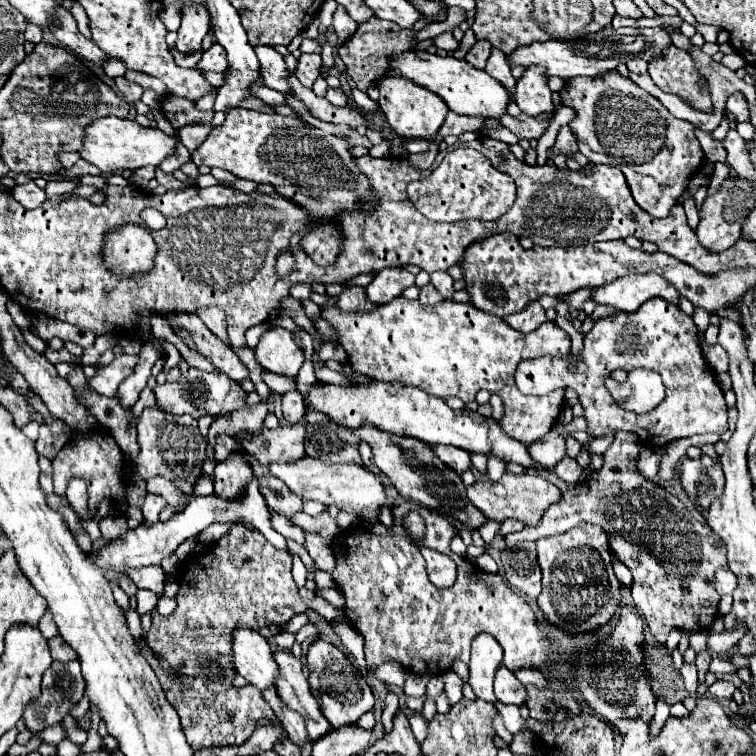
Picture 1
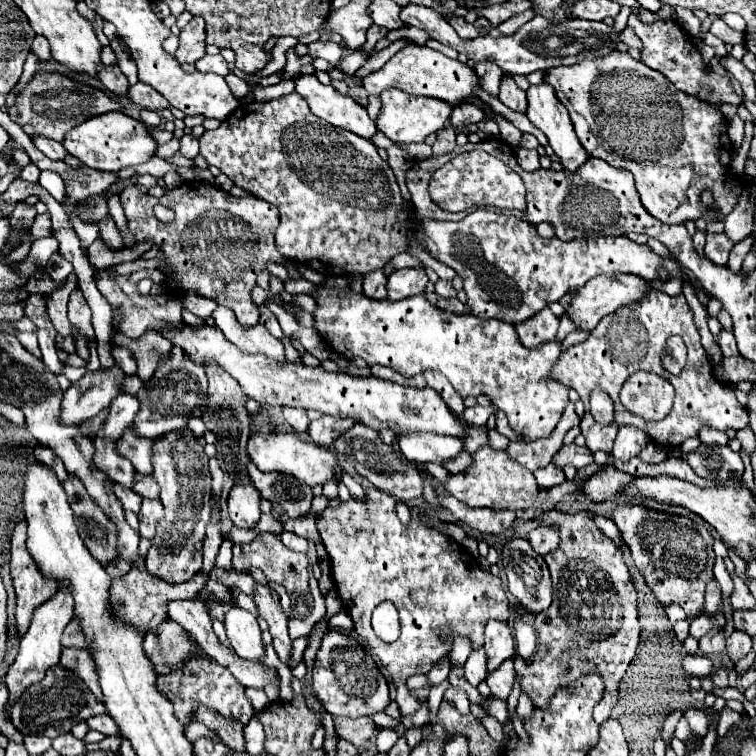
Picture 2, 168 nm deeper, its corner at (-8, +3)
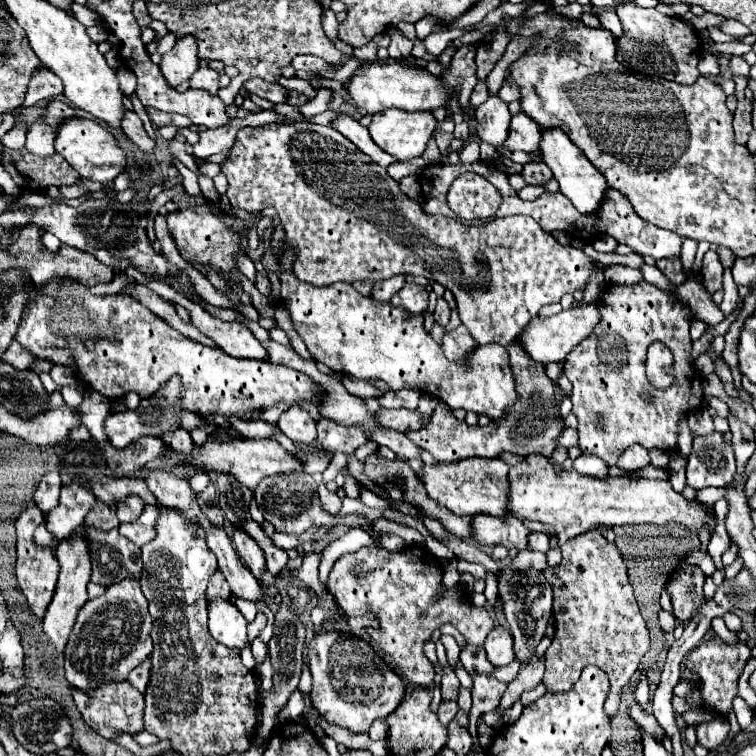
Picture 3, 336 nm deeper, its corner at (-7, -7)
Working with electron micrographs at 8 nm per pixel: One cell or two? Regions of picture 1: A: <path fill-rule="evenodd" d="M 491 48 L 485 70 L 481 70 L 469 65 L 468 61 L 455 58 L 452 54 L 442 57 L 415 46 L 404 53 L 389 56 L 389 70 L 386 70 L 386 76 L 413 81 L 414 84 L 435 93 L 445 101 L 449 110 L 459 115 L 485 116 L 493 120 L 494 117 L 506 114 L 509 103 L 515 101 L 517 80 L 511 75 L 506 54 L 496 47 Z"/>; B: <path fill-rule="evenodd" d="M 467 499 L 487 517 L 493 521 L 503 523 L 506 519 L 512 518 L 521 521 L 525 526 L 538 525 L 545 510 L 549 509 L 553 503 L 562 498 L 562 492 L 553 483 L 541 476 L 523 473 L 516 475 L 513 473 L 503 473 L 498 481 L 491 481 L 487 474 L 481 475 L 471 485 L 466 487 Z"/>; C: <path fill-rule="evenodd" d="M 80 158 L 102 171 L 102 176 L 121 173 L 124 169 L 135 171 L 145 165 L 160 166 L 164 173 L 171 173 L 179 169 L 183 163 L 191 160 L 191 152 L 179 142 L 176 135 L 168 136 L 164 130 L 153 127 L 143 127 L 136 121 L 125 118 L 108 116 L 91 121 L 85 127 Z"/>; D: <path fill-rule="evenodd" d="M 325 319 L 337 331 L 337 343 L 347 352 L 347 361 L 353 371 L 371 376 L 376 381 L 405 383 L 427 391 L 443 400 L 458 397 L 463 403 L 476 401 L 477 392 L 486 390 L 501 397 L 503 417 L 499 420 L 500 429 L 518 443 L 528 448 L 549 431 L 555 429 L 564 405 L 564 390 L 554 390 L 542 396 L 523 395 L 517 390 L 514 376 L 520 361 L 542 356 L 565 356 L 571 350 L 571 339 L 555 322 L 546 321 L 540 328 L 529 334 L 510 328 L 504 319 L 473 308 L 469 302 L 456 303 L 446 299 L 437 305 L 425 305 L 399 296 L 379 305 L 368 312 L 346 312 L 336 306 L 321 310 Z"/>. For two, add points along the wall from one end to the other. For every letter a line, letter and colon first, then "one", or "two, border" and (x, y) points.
A: two, border (483, 71), (487, 72), (506, 90), (510, 101)
B: one
C: two, border (178, 141), (174, 146), (173, 152), (160, 165)
D: one

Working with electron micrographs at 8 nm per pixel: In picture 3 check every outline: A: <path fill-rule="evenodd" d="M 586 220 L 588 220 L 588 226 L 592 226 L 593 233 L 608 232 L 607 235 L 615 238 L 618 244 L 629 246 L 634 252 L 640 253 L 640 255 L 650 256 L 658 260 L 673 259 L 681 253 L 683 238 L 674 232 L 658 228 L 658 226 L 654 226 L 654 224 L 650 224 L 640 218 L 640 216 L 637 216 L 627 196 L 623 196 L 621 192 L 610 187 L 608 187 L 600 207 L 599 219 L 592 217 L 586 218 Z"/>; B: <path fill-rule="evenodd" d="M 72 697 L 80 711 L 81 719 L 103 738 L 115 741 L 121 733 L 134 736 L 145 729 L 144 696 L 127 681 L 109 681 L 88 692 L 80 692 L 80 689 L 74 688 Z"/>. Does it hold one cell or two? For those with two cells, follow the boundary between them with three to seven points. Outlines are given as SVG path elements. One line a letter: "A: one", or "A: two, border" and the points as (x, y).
A: one
B: one

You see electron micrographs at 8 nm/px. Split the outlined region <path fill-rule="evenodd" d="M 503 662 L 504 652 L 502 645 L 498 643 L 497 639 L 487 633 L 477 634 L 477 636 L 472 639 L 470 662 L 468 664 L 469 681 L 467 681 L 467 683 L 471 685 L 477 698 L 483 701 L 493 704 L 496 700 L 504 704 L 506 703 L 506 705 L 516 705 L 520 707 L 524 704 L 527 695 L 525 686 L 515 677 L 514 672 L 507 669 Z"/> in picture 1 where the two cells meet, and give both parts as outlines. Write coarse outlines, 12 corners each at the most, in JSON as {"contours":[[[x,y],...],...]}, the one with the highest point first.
{"contours":[[[480,633],[472,639],[467,683],[492,704],[502,645]],[[503,663],[495,673],[496,701],[520,707],[527,692]]]}

